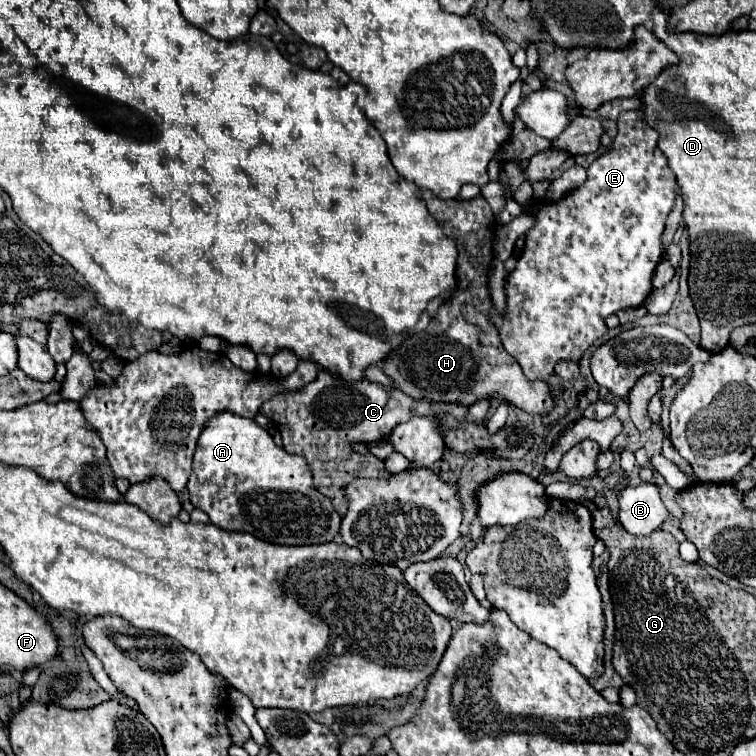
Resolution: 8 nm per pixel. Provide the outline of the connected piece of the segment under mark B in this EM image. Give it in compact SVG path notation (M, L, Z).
M645 482L627 486L619 494L619 522L633 536L645 536L667 520L667 508L659 498L657 486Z

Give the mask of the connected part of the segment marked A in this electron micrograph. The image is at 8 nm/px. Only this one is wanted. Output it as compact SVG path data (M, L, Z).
M217 414L215 422L209 422L209 426L205 426L205 430L201 432L187 490L191 496L191 504L207 512L215 526L225 530L249 532L273 544L321 544L331 542L339 534L341 516L333 510L331 500L315 488L313 474L305 458L279 448L265 428L261 428L255 420L247 420L237 414Z

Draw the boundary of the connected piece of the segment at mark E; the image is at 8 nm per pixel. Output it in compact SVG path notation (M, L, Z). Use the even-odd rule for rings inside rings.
M629 110L629 112L623 112L619 116L619 132L613 140L613 150L609 150L607 154L603 154L601 158L597 158L591 168L587 170L587 180L585 184L581 184L579 188L575 188L573 192L569 192L565 198L561 198L559 202L537 202L533 204L533 208L529 210L531 214L537 216L537 224L533 230L527 232L527 242L525 242L525 250L523 254L519 256L517 260L517 266L515 270L509 274L507 278L507 284L505 284L505 290L507 290L507 314L501 316L499 312L493 310L493 324L499 326L499 334L501 334L501 342L505 346L505 350L521 364L523 372L529 374L529 378L533 380L549 380L555 364L559 360L573 360L573 362L579 362L579 358L583 356L583 352L595 342L599 340L605 332L607 332L607 326L605 326L605 318L609 314L615 314L617 310L623 310L623 308L629 308L629 306L641 306L647 296L653 292L653 276L655 276L655 268L659 264L659 260L663 258L663 242L661 242L661 236L663 236L663 230L665 230L665 220L673 208L673 202L675 202L675 196L679 192L677 188L677 182L675 182L675 174L671 172L669 168L669 162L665 158L665 154L657 148L657 142L659 142L659 132L653 130L651 126L645 124L643 120L643 110Z

